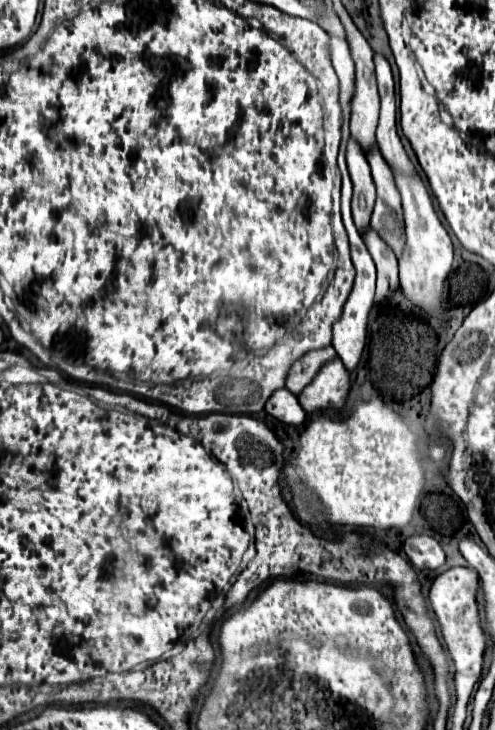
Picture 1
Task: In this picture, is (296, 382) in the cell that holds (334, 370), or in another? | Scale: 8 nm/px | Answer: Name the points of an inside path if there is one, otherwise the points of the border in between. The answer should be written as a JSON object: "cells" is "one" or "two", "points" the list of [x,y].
{"cells":"two","points":[[298,397],[305,391],[308,384],[314,380],[320,368],[337,357]]}

